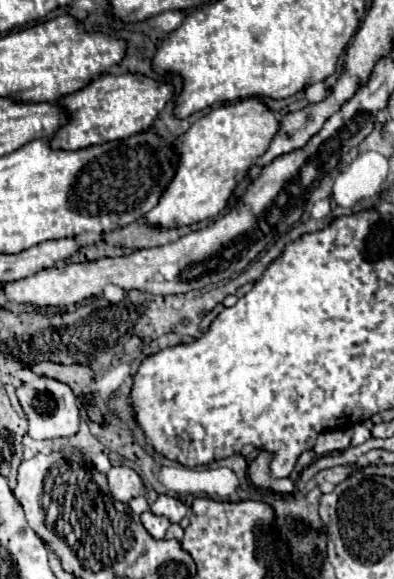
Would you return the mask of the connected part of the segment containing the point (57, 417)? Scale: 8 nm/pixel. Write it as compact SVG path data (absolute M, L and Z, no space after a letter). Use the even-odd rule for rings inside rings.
M40 376L28 384L22 384L16 394L18 394L18 400L20 400L24 412L28 414L28 422L30 422L28 434L34 440L60 438L60 436L68 438L68 436L74 436L78 432L80 414L78 414L76 396L66 384L52 380L52 378L46 378L46 376Z

